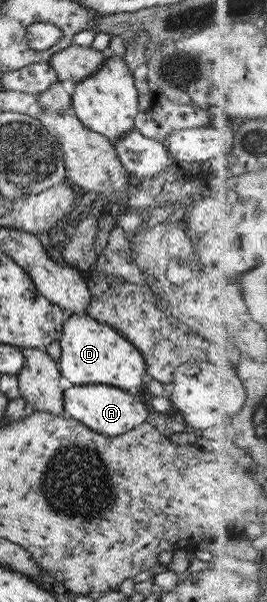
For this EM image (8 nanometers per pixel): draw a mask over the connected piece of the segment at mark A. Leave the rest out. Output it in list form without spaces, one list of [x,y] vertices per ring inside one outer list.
[[[72,385],[63,391],[64,414],[81,422],[90,430],[108,437],[115,437],[146,420],[148,410],[144,401],[134,392],[123,391],[108,385]]]

